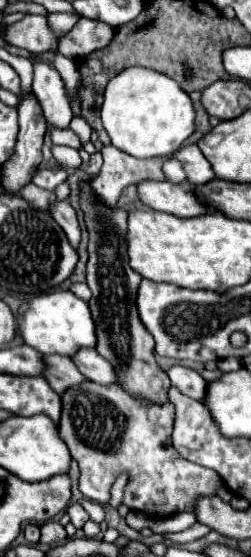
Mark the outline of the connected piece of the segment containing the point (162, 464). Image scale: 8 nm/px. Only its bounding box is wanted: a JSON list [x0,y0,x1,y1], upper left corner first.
[60,380,222,518]

